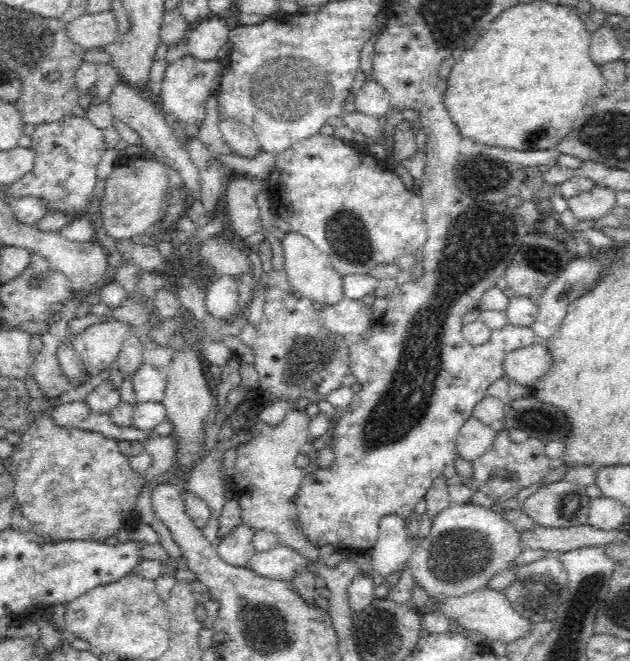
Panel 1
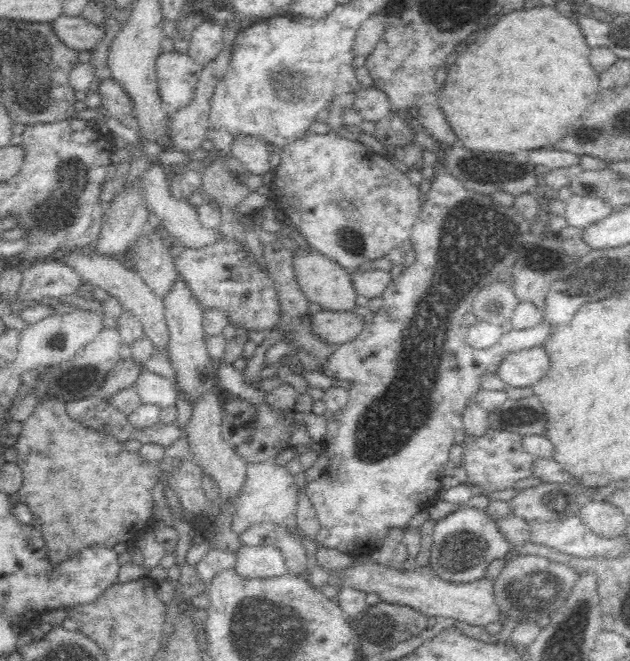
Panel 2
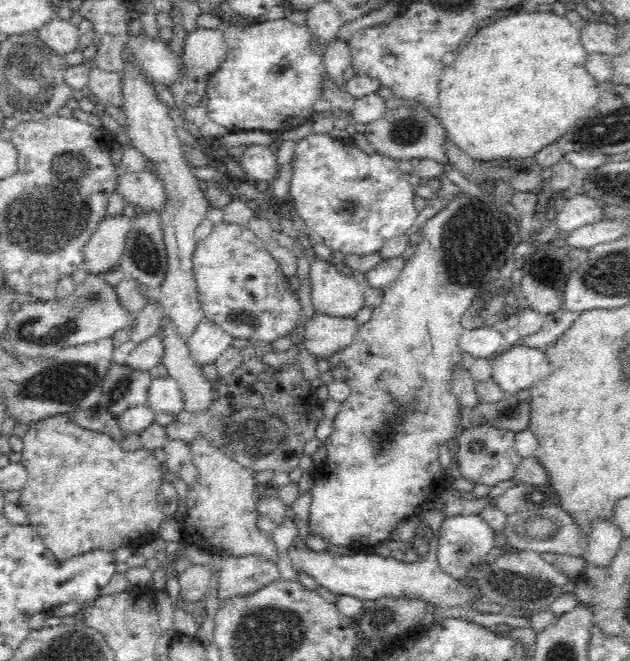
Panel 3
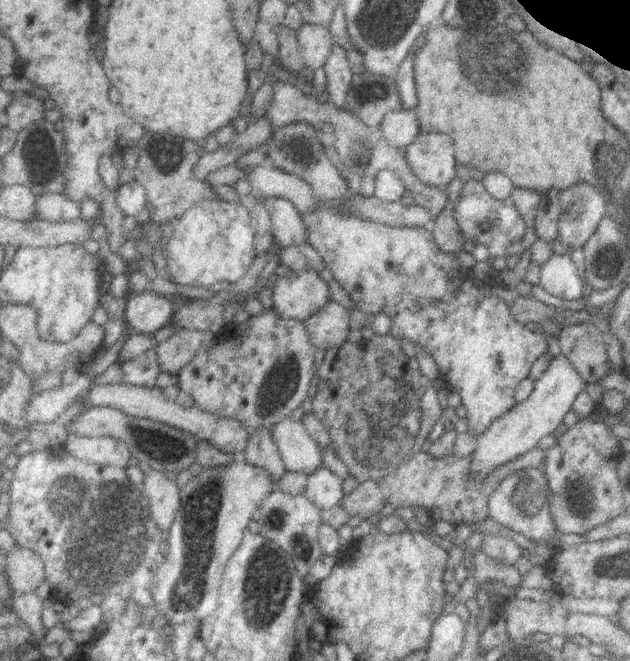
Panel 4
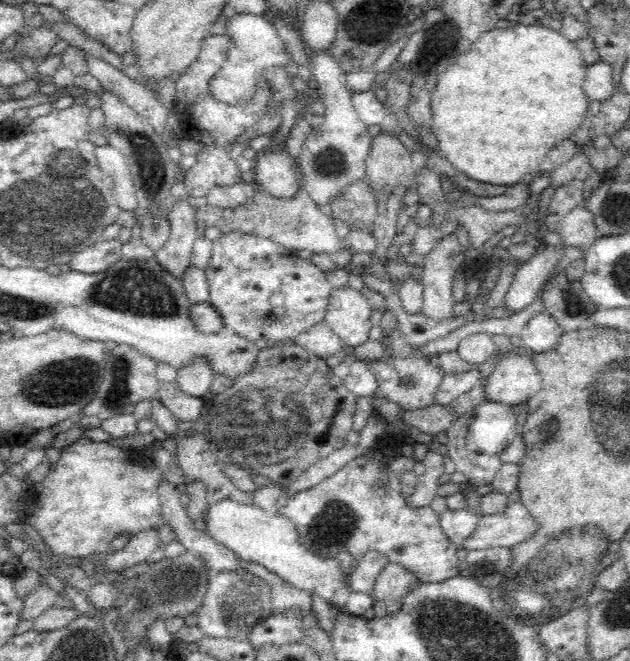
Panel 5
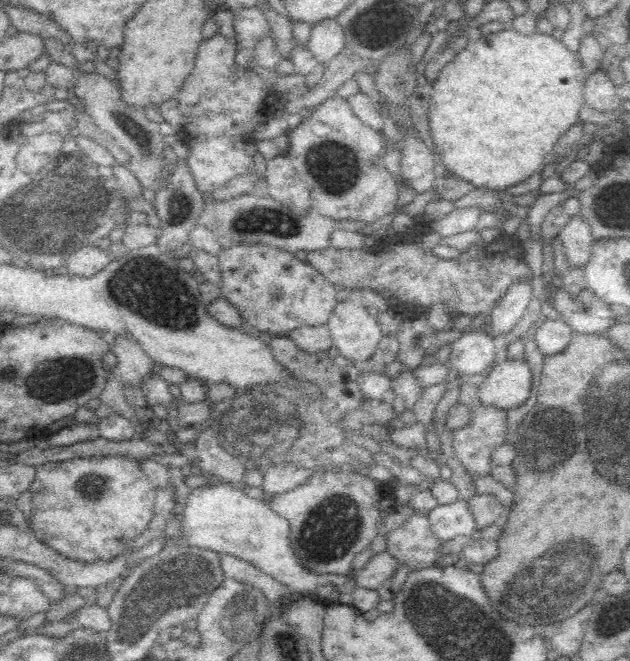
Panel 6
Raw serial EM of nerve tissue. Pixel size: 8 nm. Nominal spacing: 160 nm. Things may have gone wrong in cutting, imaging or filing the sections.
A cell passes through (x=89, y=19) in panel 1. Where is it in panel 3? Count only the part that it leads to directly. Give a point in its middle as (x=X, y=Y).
(x=62, y=37)

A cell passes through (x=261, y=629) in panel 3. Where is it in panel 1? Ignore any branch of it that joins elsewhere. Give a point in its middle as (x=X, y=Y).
(x=278, y=659)

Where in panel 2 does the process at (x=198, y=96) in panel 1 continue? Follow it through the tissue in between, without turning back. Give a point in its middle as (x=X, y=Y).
(x=177, y=75)

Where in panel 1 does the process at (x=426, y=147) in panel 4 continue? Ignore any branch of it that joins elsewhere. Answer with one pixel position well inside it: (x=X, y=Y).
(x=525, y=367)

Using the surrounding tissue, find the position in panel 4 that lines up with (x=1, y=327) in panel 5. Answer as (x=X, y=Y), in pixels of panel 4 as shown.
(x=190, y=619)

